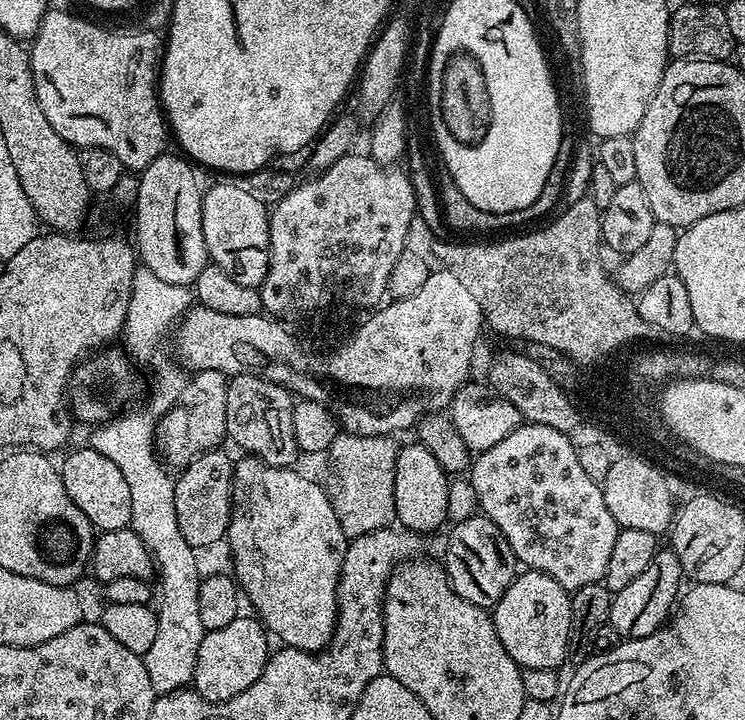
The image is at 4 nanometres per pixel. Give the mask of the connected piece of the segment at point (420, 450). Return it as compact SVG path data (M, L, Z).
M411 442L401 447L394 466L394 506L395 519L412 532L432 532L448 520L446 498L448 497L449 473L438 466L438 458L426 450L419 442Z

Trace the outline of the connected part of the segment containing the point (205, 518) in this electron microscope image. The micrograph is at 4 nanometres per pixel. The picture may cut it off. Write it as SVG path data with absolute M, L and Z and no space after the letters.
M213 450L203 452L175 477L174 510L178 518L178 530L191 548L203 550L219 540L221 543L227 537L228 523L232 517L233 475L233 457L228 457L224 450Z

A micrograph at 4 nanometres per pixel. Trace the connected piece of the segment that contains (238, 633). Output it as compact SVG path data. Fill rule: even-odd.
M252 614L238 615L234 618L234 622L229 622L222 629L205 631L193 670L191 683L194 685L194 691L203 700L217 704L226 702L242 694L242 690L254 686L270 655L268 640L270 641L269 633Z

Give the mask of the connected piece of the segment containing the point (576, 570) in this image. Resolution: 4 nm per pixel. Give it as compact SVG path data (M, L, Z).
M523 422L506 438L471 461L470 479L474 494L478 494L479 511L498 526L510 550L525 569L554 578L554 582L569 594L582 586L603 581L610 554L614 551L614 540L618 538L621 527L606 506L603 487L590 478L578 463L578 454L569 433Z

